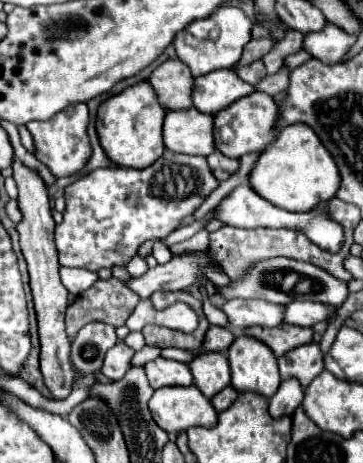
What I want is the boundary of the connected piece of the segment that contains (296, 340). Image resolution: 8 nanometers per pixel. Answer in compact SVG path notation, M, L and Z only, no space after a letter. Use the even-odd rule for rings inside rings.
M281 324L275 328L261 328L261 326L251 326L245 330L245 334L259 338L265 342L277 356L287 354L289 350L309 344L313 338L311 328L301 328L301 326L291 326L291 324Z

